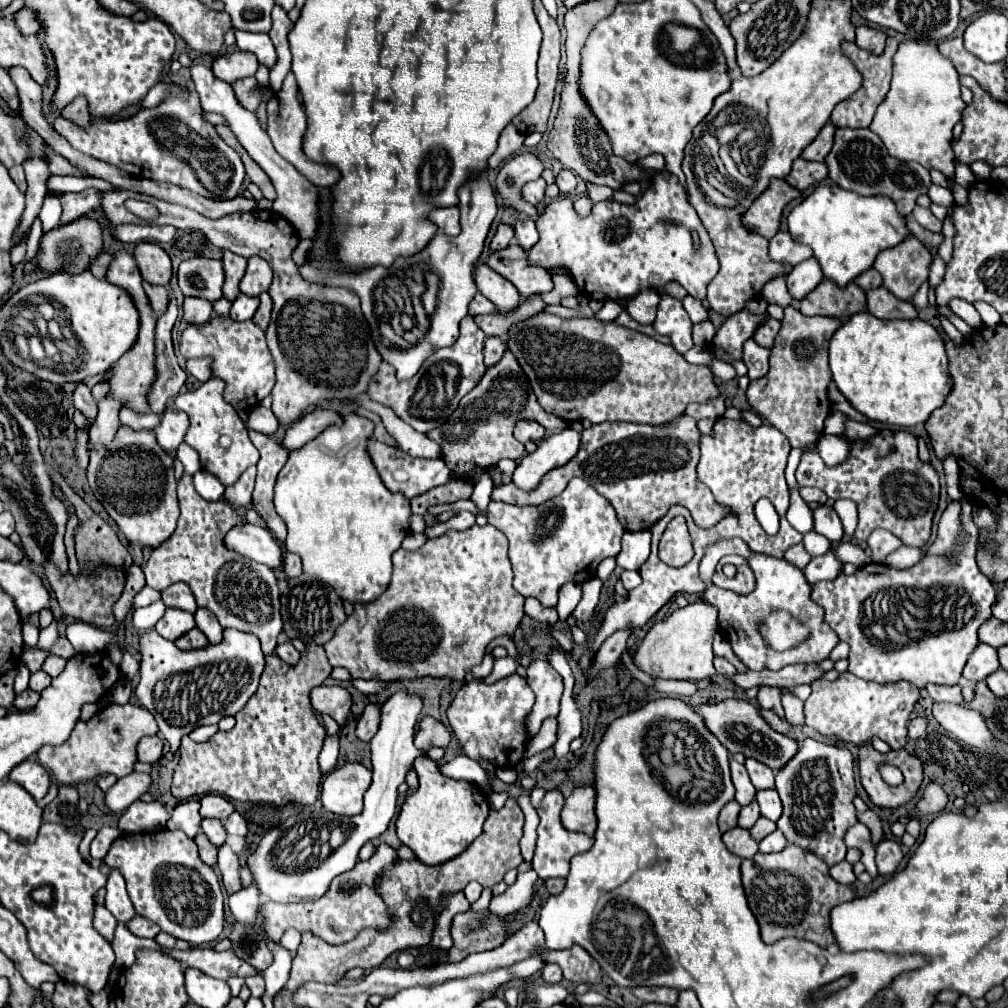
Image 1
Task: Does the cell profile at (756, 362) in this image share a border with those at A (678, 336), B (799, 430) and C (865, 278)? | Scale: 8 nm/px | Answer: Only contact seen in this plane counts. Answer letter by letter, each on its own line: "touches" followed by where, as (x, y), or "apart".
A: apart
B: touches (768, 369)
C: apart

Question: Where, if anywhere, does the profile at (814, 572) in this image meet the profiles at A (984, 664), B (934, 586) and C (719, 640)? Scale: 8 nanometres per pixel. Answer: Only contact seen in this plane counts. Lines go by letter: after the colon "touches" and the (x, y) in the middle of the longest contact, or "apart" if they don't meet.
A: apart
B: touches (827, 579)
C: apart

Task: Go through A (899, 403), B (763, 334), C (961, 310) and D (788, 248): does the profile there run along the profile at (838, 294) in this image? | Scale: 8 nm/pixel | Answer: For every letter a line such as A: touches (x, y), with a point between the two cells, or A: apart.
A: touches (855, 313)
B: apart
C: apart
D: apart

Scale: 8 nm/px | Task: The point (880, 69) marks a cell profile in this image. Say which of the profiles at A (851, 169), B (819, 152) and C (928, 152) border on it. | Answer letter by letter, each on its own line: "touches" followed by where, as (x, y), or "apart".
A: touches (853, 127)
B: touches (833, 123)
C: touches (889, 86)

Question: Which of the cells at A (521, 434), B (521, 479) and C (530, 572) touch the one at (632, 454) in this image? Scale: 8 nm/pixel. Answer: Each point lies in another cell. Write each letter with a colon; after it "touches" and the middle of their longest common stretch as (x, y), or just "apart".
A: apart
B: touches (549, 470)
C: touches (562, 491)

